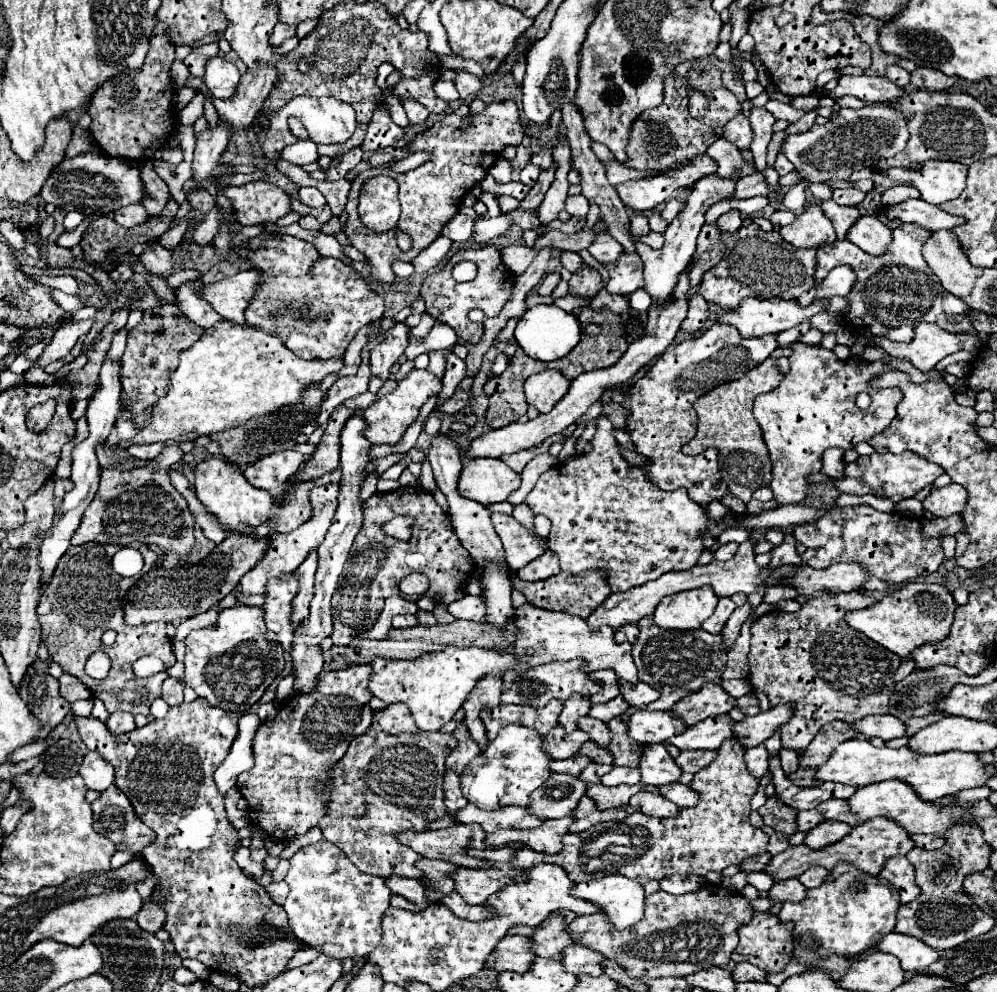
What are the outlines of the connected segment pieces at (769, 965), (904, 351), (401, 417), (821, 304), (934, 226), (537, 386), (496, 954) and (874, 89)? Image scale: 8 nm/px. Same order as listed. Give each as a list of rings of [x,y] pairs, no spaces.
[[[754,912],[752,914],[752,922],[744,924],[738,932],[740,944],[738,948],[732,952],[732,960],[734,962],[752,962],[754,966],[766,970],[766,972],[782,972],[786,968],[786,964],[792,960],[792,922],[780,922],[778,916],[768,916],[766,912]]]
[[[926,322],[918,324],[918,328],[914,332],[916,332],[916,336],[910,344],[890,342],[886,338],[878,338],[878,336],[872,336],[870,332],[862,332],[862,330],[860,330],[858,338],[864,338],[868,344],[884,348],[890,356],[910,360],[922,372],[932,370],[942,358],[946,358],[952,352],[958,352],[960,348],[968,350],[972,354],[980,352],[980,340],[970,334],[950,334],[950,332],[944,332],[940,326],[926,324]]]
[[[412,370],[402,382],[398,382],[398,388],[394,392],[390,392],[388,396],[384,396],[376,404],[372,404],[368,410],[364,410],[364,420],[366,420],[364,436],[368,438],[370,444],[378,444],[378,446],[380,444],[398,444],[402,440],[406,428],[418,420],[418,412],[424,406],[424,402],[430,396],[440,394],[440,390],[442,390],[440,378],[436,378],[428,370]]]
[[[744,298],[744,302],[740,302],[740,306],[736,310],[728,310],[728,312],[718,312],[716,314],[716,322],[720,324],[728,324],[734,326],[742,338],[760,338],[766,334],[778,334],[782,330],[788,330],[792,326],[798,326],[800,322],[812,318],[814,314],[822,312],[826,308],[828,300],[816,300],[810,306],[800,306],[794,300],[756,300],[756,298]]]
[[[904,200],[900,204],[886,206],[884,214],[888,214],[888,218],[896,218],[900,222],[916,224],[916,226],[930,230],[930,232],[952,230],[954,226],[960,226],[964,222],[964,218],[946,214],[938,206],[922,202],[922,200]]]
[[[558,370],[538,372],[524,382],[526,402],[538,412],[548,412],[568,392],[568,386],[570,380],[566,380]]]
[[[504,936],[496,950],[486,958],[486,968],[496,972],[518,972],[524,974],[536,956],[530,950],[530,940],[526,936]]]
[[[840,76],[838,88],[832,92],[832,96],[856,96],[868,104],[874,102],[896,102],[904,96],[904,88],[896,86],[888,78],[878,76]]]

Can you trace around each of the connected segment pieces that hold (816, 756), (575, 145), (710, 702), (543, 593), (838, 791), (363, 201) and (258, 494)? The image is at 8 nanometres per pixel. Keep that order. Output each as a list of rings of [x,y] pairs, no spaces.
[[[834,720],[828,722],[828,726],[822,726],[822,730],[816,734],[816,738],[800,752],[800,768],[818,768],[826,762],[826,758],[834,752],[838,744],[844,740],[858,738],[858,734],[852,730],[852,724]]]
[[[564,104],[562,106],[562,122],[566,126],[566,138],[572,146],[572,156],[574,156],[574,170],[580,172],[582,176],[582,194],[590,200],[594,200],[600,210],[602,210],[602,218],[608,226],[608,232],[624,246],[626,252],[632,252],[634,250],[634,236],[630,234],[630,220],[628,220],[628,212],[626,212],[626,206],[622,204],[622,200],[618,198],[616,190],[610,186],[610,182],[606,180],[606,172],[604,172],[604,166],[602,162],[594,156],[594,152],[590,150],[590,138],[588,134],[584,132],[584,118],[580,114],[580,110],[574,106],[574,104]]]
[[[708,682],[708,686],[702,686],[696,694],[688,694],[688,698],[676,702],[670,714],[676,714],[676,718],[684,720],[684,724],[688,726],[694,726],[708,716],[728,714],[734,708],[734,704],[736,700],[728,696],[720,684]]]
[[[588,570],[584,574],[560,572],[558,576],[552,576],[552,578],[540,580],[540,582],[524,582],[516,576],[512,576],[512,584],[516,590],[520,590],[526,596],[526,600],[532,606],[538,606],[544,610],[554,610],[554,612],[566,612],[572,616],[580,616],[584,620],[592,614],[592,610],[596,610],[596,606],[600,606],[600,602],[604,602],[612,594],[608,590],[608,574],[598,572],[598,570]]]
[[[770,756],[768,764],[770,764],[776,796],[780,798],[780,802],[792,806],[794,810],[812,810],[820,802],[826,802],[832,798],[848,800],[856,792],[856,788],[852,788],[852,786],[840,786],[834,782],[826,782],[826,784],[814,786],[814,788],[794,788],[794,784],[784,776],[778,756]]]
[[[388,176],[368,180],[360,196],[358,214],[360,220],[364,220],[364,226],[372,230],[392,230],[400,218],[396,182]]]
[[[210,456],[204,462],[196,466],[196,496],[206,506],[208,514],[214,514],[218,522],[224,526],[226,532],[242,532],[238,530],[240,524],[246,524],[250,528],[258,528],[268,520],[268,512],[272,508],[272,496],[266,490],[254,488],[248,484],[248,480],[242,476],[242,472],[224,462],[220,456]]]

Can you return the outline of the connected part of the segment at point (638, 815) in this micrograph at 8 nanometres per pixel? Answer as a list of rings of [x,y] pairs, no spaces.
[[[728,738],[728,742],[722,742],[716,758],[708,764],[708,768],[702,768],[690,783],[690,787],[699,791],[700,804],[694,808],[680,808],[680,814],[676,818],[648,818],[642,812],[634,812],[630,814],[624,822],[618,824],[616,828],[616,838],[618,842],[614,846],[604,848],[602,856],[590,858],[588,856],[588,832],[576,832],[576,834],[564,834],[562,838],[562,850],[558,854],[540,854],[534,852],[530,848],[520,848],[516,850],[516,856],[510,858],[510,866],[518,868],[518,870],[526,870],[532,866],[538,866],[542,862],[548,864],[556,864],[560,866],[568,878],[572,878],[572,882],[586,882],[586,880],[594,880],[594,878],[602,878],[608,874],[622,874],[626,878],[636,878],[640,882],[646,880],[664,880],[666,876],[672,876],[676,872],[680,874],[706,874],[706,872],[720,872],[730,864],[740,864],[744,858],[756,856],[756,854],[764,854],[766,846],[768,846],[768,834],[764,834],[762,830],[754,828],[750,824],[750,800],[758,790],[758,780],[748,772],[746,764],[744,764],[744,748],[740,746],[740,742],[736,738]]]

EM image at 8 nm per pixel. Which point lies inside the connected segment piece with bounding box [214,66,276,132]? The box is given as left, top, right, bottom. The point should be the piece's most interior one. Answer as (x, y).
(254, 88)

